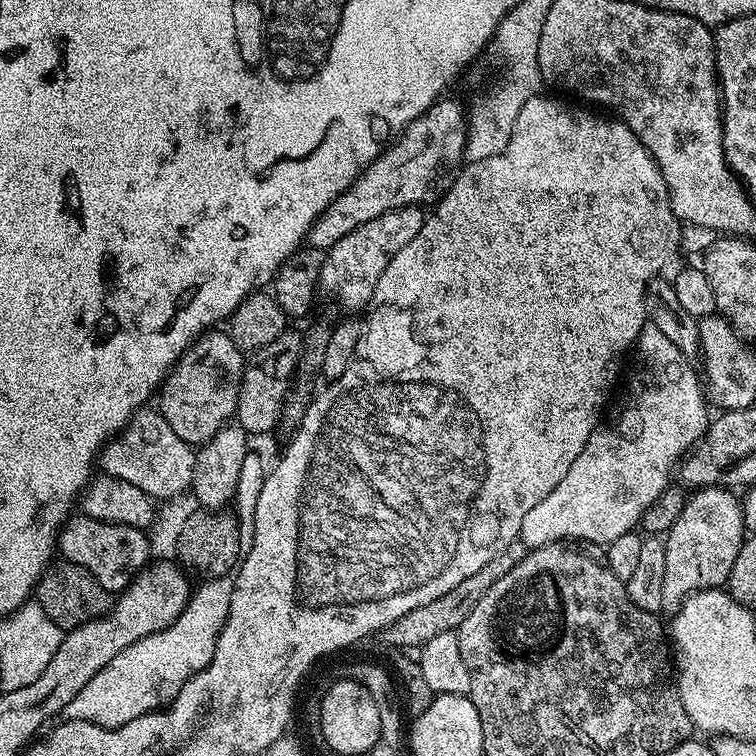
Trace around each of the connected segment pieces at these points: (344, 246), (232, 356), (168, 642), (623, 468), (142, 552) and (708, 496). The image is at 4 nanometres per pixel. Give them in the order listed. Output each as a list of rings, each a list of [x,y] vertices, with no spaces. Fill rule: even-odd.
[[[419,207],[399,208],[390,210],[378,218],[370,218],[370,222],[362,222],[358,230],[350,230],[346,238],[334,242],[334,246],[327,249],[320,288],[328,296],[333,296],[346,313],[356,314],[356,311],[367,309],[374,294],[374,286],[378,286],[378,278],[382,278],[382,270],[390,266],[390,258],[418,234],[424,225],[425,213]]]
[[[209,330],[199,336],[158,389],[158,411],[170,422],[170,430],[193,446],[214,438],[236,415],[246,356],[227,331],[220,331]]]
[[[231,575],[219,576],[213,580],[205,579],[204,584],[200,589],[193,591],[189,597],[188,604],[182,610],[182,614],[176,621],[170,626],[166,626],[162,630],[158,630],[154,634],[150,634],[146,638],[142,638],[138,642],[134,642],[130,646],[126,646],[126,650],[119,652],[114,658],[110,658],[110,662],[102,670],[98,670],[98,674],[94,674],[94,678],[90,678],[90,682],[86,682],[86,686],[82,686],[82,690],[78,690],[76,697],[71,700],[67,706],[64,707],[63,715],[70,720],[85,720],[90,722],[94,726],[102,726],[103,728],[120,728],[123,724],[128,722],[134,722],[136,718],[142,718],[142,714],[150,714],[155,712],[169,704],[171,704],[172,699],[178,694],[178,690],[181,686],[186,683],[190,677],[192,677],[196,672],[201,672],[204,667],[210,662],[210,658],[214,654],[214,646],[216,645],[216,639],[218,634],[222,630],[222,626],[226,622],[226,618],[230,614],[230,600],[232,594],[232,582],[233,577]]]
[[[651,322],[645,323],[644,329],[640,331],[640,336],[634,345],[634,357],[636,361],[632,364],[632,373],[628,376],[628,381],[624,384],[624,393],[620,396],[620,401],[616,405],[613,403],[612,417],[609,418],[608,424],[612,428],[604,428],[605,426],[597,426],[590,438],[586,442],[586,446],[582,450],[582,454],[578,454],[578,458],[574,458],[574,466],[570,466],[570,470],[566,470],[566,478],[562,478],[562,482],[558,482],[558,486],[554,486],[554,490],[550,490],[550,494],[546,494],[546,498],[542,498],[542,502],[538,502],[538,506],[534,506],[534,510],[530,510],[530,514],[526,514],[526,518],[522,518],[522,530],[519,539],[522,541],[525,549],[544,548],[547,544],[559,544],[561,542],[583,542],[585,544],[598,544],[607,546],[610,542],[614,542],[614,538],[622,538],[622,534],[633,531],[639,525],[641,518],[646,514],[646,510],[650,510],[650,504],[654,502],[669,487],[671,478],[674,476],[674,469],[679,465],[680,461],[696,447],[704,438],[710,423],[710,415],[708,416],[709,401],[706,399],[705,389],[702,387],[701,377],[692,369],[693,361],[689,357],[682,354],[682,350],[678,350],[678,346],[674,346],[674,342],[670,342],[670,338],[666,338],[666,334],[662,334],[662,330],[658,330],[658,326],[654,326]]]
[[[83,514],[64,523],[58,537],[58,552],[67,563],[82,566],[110,594],[119,594],[150,563],[145,529],[95,520]]]
[[[724,486],[693,491],[682,506],[682,514],[663,537],[666,550],[666,583],[662,589],[665,609],[675,610],[693,592],[727,585],[734,558],[746,539],[741,497]]]

